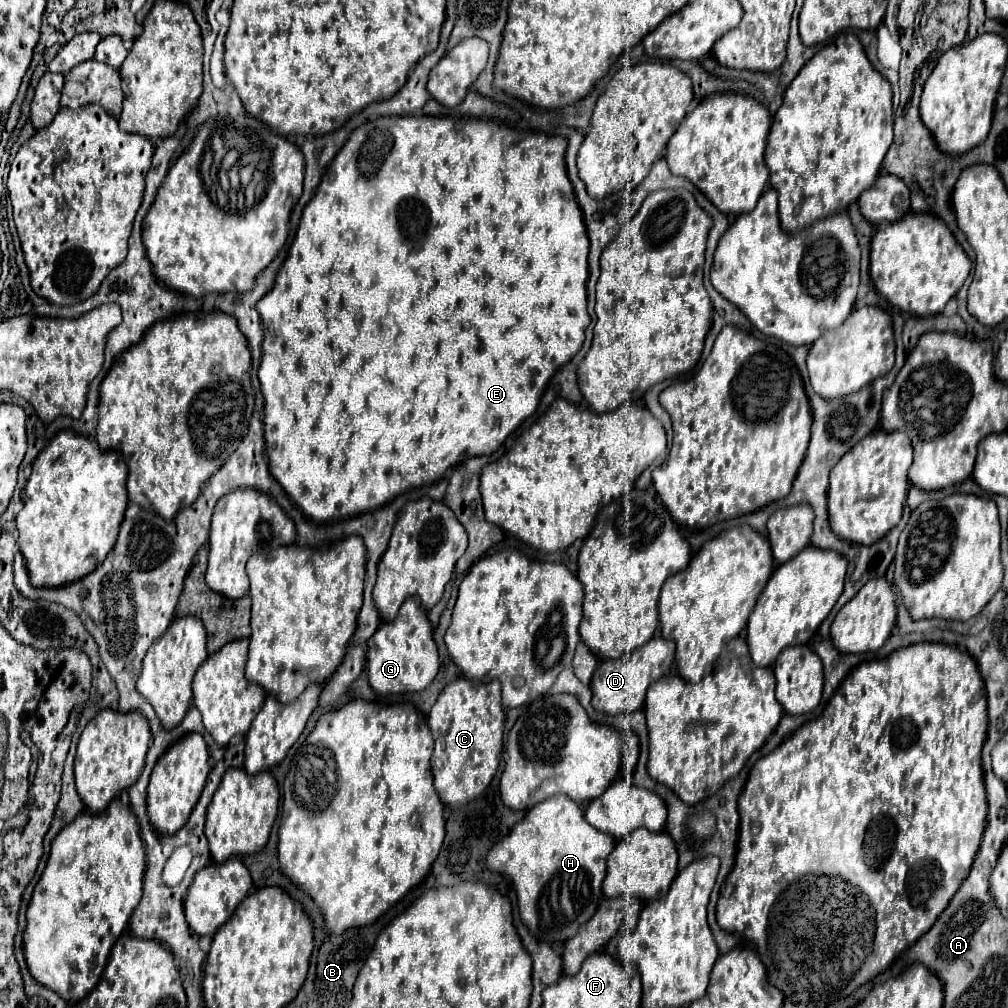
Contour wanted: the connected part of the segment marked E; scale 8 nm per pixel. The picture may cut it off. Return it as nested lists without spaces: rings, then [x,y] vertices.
[[[408,115],[408,117],[378,117],[362,127],[354,129],[350,139],[344,143],[344,147],[338,151],[336,159],[330,163],[328,171],[324,173],[324,179],[320,181],[314,197],[310,203],[304,207],[298,231],[294,235],[294,241],[290,245],[288,257],[276,277],[276,283],[268,295],[264,295],[258,303],[258,313],[262,319],[264,327],[264,343],[262,343],[262,363],[258,369],[260,385],[262,385],[262,395],[264,395],[264,439],[266,439],[266,455],[268,455],[268,465],[270,473],[274,479],[282,485],[282,489],[288,493],[288,497],[300,505],[300,509],[316,521],[326,521],[326,519],[348,519],[366,511],[372,511],[386,501],[398,497],[410,487],[420,487],[424,483],[438,481],[446,469],[458,465],[460,461],[468,457],[478,457],[478,455],[492,455],[498,451],[498,447],[520,427],[524,419],[528,419],[540,397],[542,391],[548,383],[548,379],[554,375],[554,371],[568,363],[570,357],[574,357],[584,341],[584,331],[590,323],[590,315],[586,311],[586,279],[588,279],[588,235],[582,219],[582,211],[576,205],[574,189],[566,173],[566,163],[564,163],[564,151],[566,151],[566,137],[560,135],[523,134],[498,119],[492,117],[434,117],[434,115]]]

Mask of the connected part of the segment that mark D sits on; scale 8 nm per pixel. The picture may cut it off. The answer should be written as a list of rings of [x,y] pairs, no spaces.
[[[654,637],[650,639],[646,645],[632,649],[628,655],[620,657],[620,659],[608,659],[602,661],[598,665],[598,669],[592,675],[592,705],[596,711],[602,713],[610,713],[610,715],[620,715],[620,713],[632,713],[636,709],[640,709],[644,705],[644,697],[646,697],[646,689],[660,679],[662,675],[666,675],[672,667],[674,661],[674,647],[676,643],[672,643],[672,639],[664,639],[664,637]]]

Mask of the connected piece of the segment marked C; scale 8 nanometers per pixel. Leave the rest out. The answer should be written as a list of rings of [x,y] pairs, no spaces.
[[[466,677],[448,683],[428,713],[428,727],[436,741],[432,773],[442,803],[460,807],[476,799],[490,785],[500,763],[504,743],[504,709],[500,703],[500,685],[494,681],[476,683]]]

